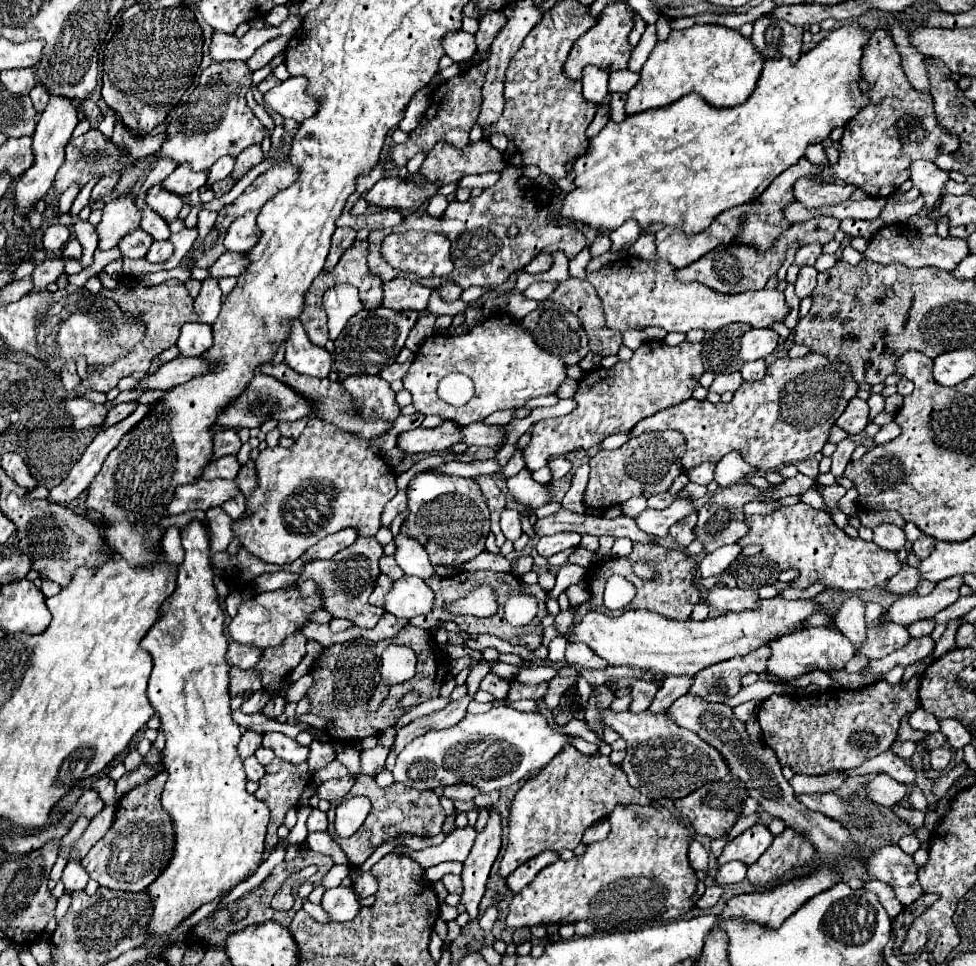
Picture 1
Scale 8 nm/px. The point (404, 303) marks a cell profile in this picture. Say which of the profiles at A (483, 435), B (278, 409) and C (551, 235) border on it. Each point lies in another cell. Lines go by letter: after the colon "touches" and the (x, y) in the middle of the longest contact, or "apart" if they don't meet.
A: apart
B: apart
C: touches (393, 278)

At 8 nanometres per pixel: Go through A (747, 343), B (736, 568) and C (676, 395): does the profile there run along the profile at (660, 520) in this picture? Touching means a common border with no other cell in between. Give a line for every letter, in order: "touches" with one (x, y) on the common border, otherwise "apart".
A: apart
B: apart
C: apart

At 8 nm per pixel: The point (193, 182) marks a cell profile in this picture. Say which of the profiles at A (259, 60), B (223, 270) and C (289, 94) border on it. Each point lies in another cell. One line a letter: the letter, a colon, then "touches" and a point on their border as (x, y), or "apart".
A: apart
B: apart
C: apart

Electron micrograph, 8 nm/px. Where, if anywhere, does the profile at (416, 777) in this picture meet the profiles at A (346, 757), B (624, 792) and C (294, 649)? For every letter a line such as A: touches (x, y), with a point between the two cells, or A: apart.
A: apart
B: touches (553, 758)
C: apart

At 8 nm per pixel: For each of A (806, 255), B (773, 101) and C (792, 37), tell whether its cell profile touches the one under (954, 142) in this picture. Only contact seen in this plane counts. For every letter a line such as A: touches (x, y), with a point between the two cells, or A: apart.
A: apart
B: touches (861, 80)
C: apart

